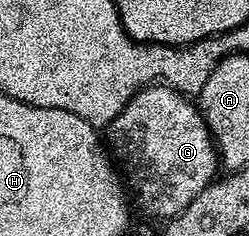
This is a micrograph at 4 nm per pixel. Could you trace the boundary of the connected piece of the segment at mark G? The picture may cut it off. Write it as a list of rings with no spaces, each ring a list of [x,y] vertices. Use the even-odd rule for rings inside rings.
[[[152,84],[138,90],[129,104],[105,128],[105,146],[113,155],[114,161],[121,167],[126,185],[136,190],[135,198],[147,214],[155,218],[170,220],[176,218],[206,186],[216,181],[215,169],[220,169],[219,151],[215,148],[215,139],[206,120],[199,113],[199,107],[188,95],[179,94],[169,86]]]

